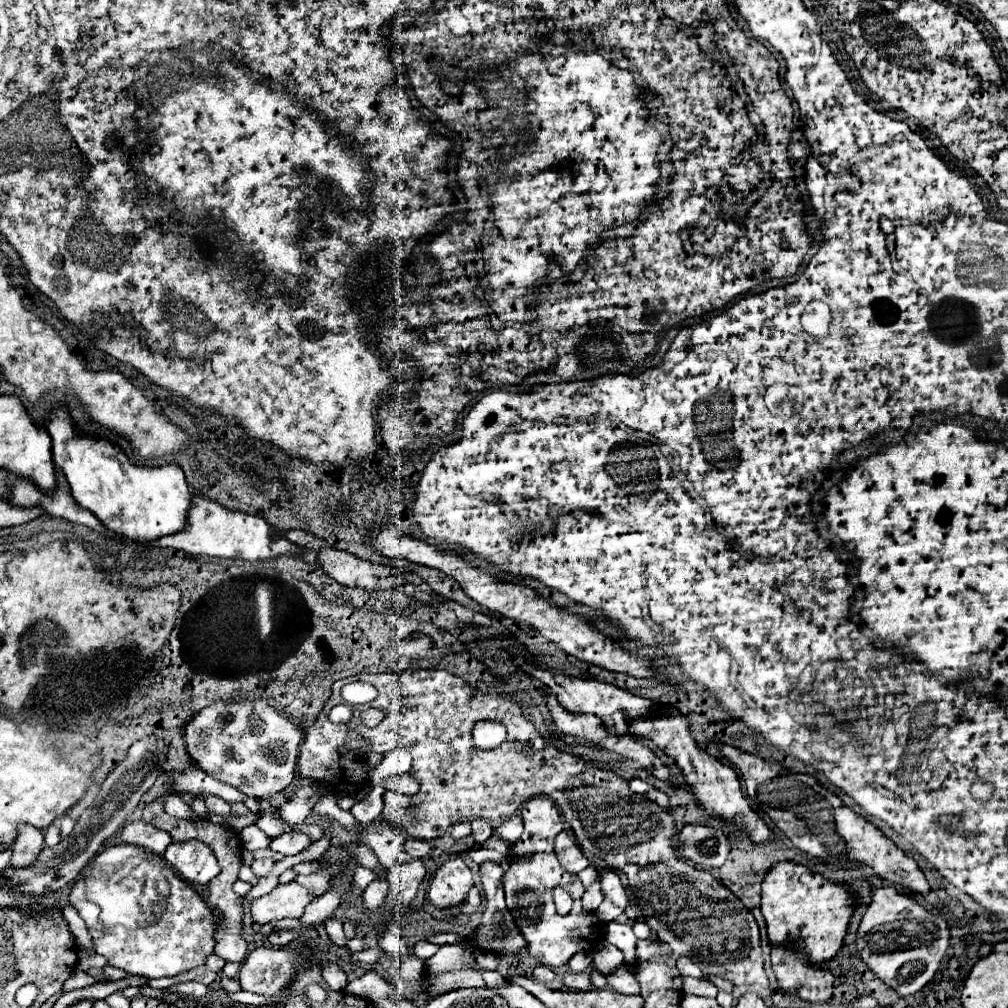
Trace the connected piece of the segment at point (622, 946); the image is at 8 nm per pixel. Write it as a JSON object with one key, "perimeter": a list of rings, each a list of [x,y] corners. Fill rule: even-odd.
{"perimeter":[[[614,921],[608,923],[606,939],[608,939],[608,943],[612,943],[614,947],[618,947],[624,953],[626,963],[632,963],[632,959],[636,957],[636,953],[634,953],[636,935],[634,935],[630,925],[620,925],[620,923],[614,923]]]}

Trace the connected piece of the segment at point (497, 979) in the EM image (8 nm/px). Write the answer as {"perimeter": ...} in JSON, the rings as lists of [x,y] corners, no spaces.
{"perimeter":[[[482,971],[482,977],[484,977],[486,985],[488,987],[494,987],[494,989],[504,989],[504,987],[510,987],[512,985],[498,971]]]}

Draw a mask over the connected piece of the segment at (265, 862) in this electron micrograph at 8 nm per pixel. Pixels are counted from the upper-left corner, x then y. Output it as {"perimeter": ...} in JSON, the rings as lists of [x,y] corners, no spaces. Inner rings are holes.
{"perimeter":[[[258,859],[258,861],[254,861],[250,867],[252,867],[252,871],[254,871],[258,877],[266,877],[266,875],[270,875],[270,871],[272,871],[272,867],[274,867],[274,861],[272,861],[272,859]]]}

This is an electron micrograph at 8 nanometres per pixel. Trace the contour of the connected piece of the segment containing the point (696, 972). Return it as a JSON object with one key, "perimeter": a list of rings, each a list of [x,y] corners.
{"perimeter":[[[682,959],[680,961],[680,973],[682,975],[688,975],[688,977],[696,977],[696,979],[702,979],[704,977],[702,971],[700,971],[700,967],[696,963],[692,963],[690,959]]]}

